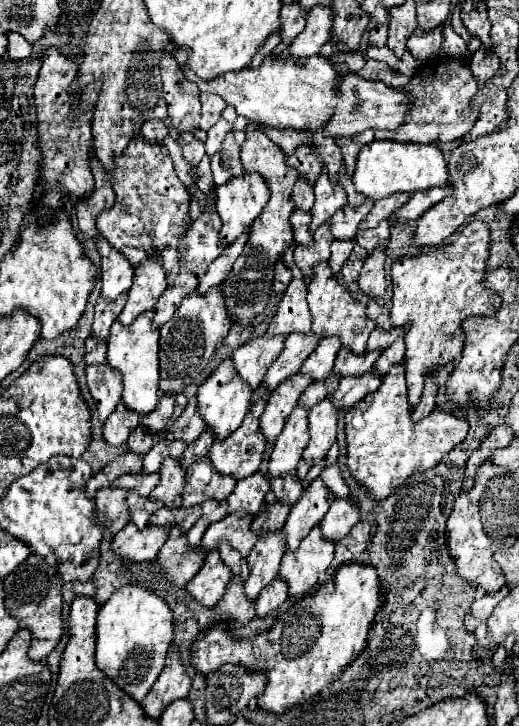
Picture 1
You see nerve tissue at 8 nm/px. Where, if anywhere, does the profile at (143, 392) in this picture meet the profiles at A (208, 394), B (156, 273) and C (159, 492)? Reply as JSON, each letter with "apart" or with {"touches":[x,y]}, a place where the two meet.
{"A":"apart","B":{"touches":[135,318]},"C":"apart"}

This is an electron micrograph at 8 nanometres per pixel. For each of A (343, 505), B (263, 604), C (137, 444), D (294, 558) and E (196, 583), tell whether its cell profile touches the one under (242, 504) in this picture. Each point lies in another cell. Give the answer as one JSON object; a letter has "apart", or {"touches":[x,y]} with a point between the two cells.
{"A":"apart","B":"apart","C":"apart","D":"apart","E":"apart"}

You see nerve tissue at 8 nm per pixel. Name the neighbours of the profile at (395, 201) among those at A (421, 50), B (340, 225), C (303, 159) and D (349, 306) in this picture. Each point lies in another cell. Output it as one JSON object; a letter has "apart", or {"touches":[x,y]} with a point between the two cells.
{"A":"apart","B":{"touches":[366,215]},"C":"apart","D":"apart"}

